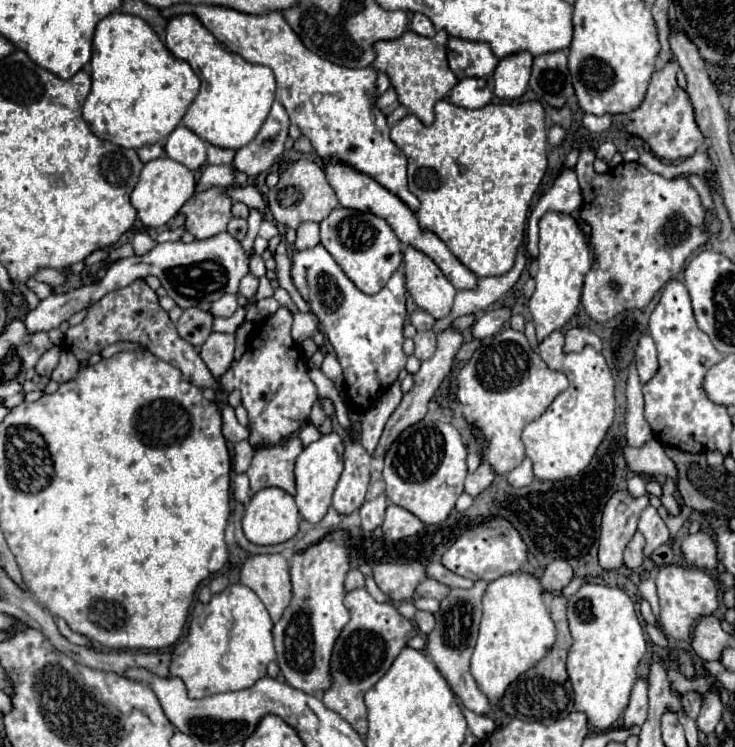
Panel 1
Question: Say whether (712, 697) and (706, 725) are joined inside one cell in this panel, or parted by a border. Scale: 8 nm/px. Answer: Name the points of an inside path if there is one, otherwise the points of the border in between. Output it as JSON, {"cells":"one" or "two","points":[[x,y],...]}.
{"cells":"one","points":[[713,711]]}

